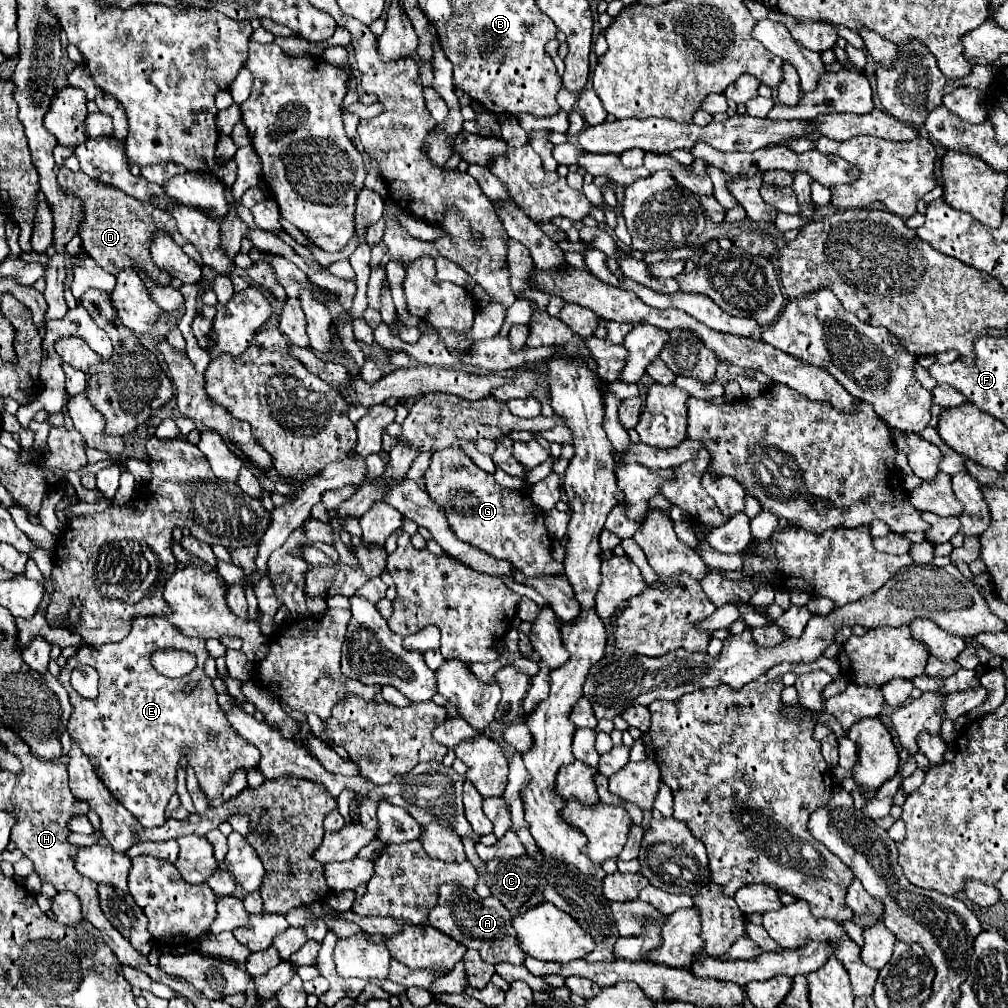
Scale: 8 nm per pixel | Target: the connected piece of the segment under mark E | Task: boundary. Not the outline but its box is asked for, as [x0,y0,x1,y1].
[60,616,260,828]

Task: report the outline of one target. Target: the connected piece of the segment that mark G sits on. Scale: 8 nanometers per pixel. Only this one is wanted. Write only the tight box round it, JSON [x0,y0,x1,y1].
[424,446,564,578]

